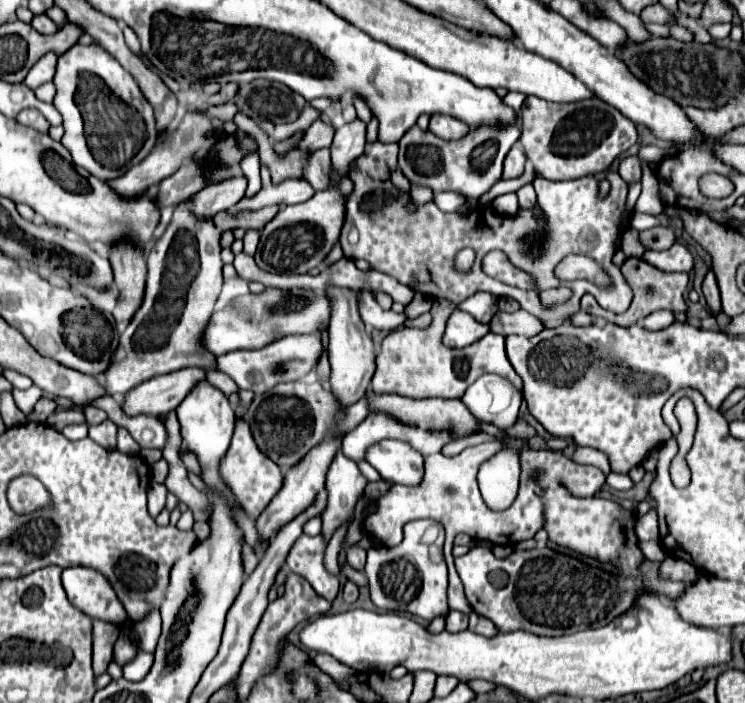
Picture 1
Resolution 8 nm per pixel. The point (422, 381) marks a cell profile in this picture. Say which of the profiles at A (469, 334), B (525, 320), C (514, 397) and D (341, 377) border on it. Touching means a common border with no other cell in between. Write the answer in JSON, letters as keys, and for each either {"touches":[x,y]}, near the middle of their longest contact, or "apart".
{"A":{"touches":[457,347]},"B":{"touches":[497,333]},"C":{"touches":[498,375]},"D":{"touches":[373,373]}}

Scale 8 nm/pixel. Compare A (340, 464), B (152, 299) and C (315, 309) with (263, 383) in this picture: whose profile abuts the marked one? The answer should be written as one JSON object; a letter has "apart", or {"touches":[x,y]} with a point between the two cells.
{"A":"apart","B":{"touches":[225,374]},"C":{"touches":[266,344]}}

